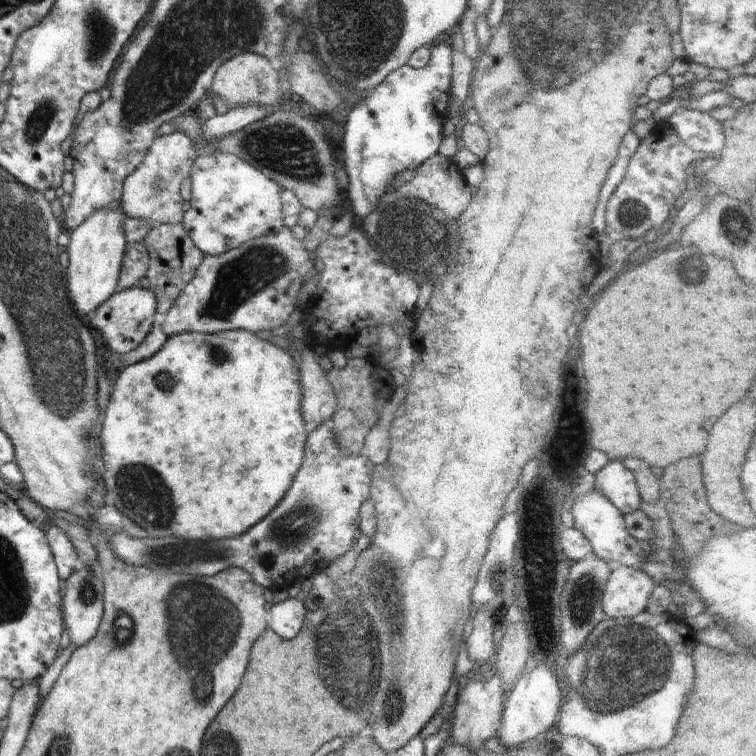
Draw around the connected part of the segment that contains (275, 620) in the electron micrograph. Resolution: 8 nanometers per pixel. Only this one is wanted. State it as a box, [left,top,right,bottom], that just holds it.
[268,597,307,639]

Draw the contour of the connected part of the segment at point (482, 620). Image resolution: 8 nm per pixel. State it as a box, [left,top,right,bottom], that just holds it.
[465,607,500,663]

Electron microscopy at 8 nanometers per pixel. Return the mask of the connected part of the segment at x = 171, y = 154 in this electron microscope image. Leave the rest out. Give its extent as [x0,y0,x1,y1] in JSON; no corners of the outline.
[119,131,198,223]

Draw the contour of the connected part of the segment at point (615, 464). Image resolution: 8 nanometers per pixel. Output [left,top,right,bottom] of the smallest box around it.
[595,460,641,516]

